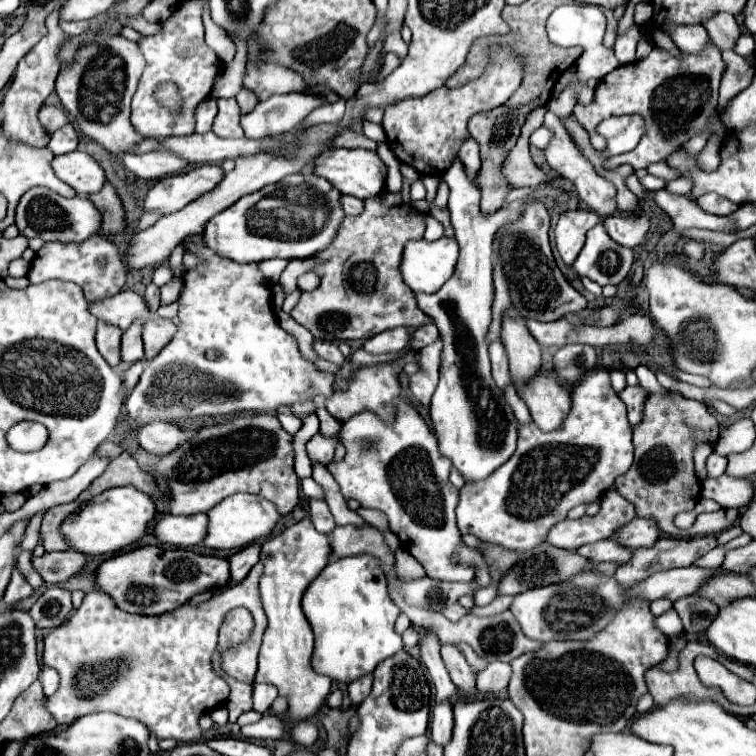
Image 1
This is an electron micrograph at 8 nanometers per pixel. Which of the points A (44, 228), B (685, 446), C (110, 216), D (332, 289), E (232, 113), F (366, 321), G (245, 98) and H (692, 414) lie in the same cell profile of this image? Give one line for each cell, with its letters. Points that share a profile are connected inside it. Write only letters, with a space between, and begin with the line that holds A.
A
B H
C
D F
E
G

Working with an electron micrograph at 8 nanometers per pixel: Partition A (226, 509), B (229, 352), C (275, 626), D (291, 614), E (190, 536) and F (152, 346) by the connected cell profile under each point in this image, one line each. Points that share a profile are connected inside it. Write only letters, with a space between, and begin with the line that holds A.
A
B
C D
E
F

